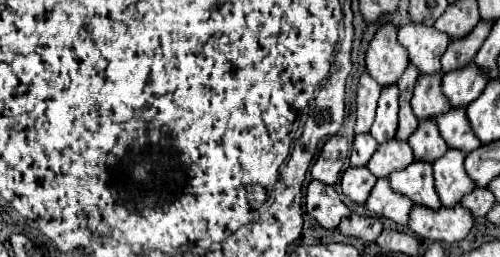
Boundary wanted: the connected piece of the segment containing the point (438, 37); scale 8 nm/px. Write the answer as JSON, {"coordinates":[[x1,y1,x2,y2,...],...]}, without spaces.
{"coordinates":[[408,22,400,28,398,40,408,50,410,62,414,62,414,66,418,66,422,74,440,70,440,56,444,54,450,36,446,32,436,30,434,26]]}

